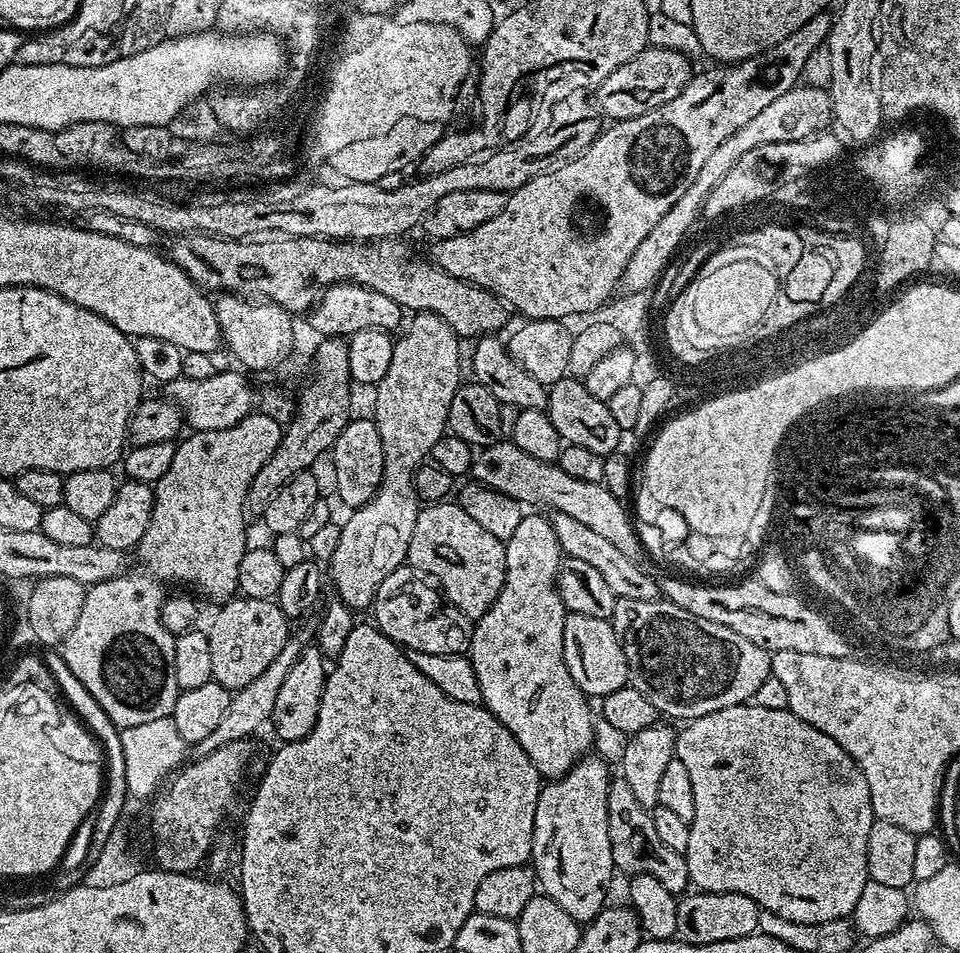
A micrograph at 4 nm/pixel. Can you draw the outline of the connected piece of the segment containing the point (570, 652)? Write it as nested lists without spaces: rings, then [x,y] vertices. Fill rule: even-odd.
[[[568,612],[564,618],[564,661],[570,670],[570,678],[589,698],[603,698],[629,683],[628,663],[624,646],[612,628],[611,619],[594,618],[590,614]]]

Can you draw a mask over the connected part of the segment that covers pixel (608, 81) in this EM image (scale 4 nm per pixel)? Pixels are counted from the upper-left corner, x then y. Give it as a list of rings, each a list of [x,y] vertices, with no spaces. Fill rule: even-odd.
[[[651,46],[644,48],[634,58],[630,58],[630,62],[626,62],[626,66],[618,66],[618,70],[608,73],[607,78],[598,85],[595,89],[595,107],[600,107],[609,116],[609,121],[612,122],[638,118],[666,102],[670,102],[670,98],[678,98],[678,94],[688,85],[688,81],[694,75],[694,68],[691,68],[688,64],[691,64],[689,57],[678,50],[653,48]]]

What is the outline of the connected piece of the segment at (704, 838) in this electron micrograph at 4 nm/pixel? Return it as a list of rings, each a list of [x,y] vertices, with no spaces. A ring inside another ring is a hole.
[[[751,703],[739,704],[706,714],[697,720],[689,720],[684,729],[676,732],[675,759],[686,766],[690,773],[690,782],[694,785],[694,818],[689,824],[690,842],[684,853],[684,863],[688,865],[688,879],[693,889],[702,892],[737,892],[746,894],[754,903],[760,905],[765,913],[773,912],[792,924],[815,926],[831,920],[851,917],[856,907],[861,907],[868,886],[868,863],[866,862],[866,838],[874,819],[870,790],[860,767],[822,730],[814,730],[802,718],[787,710],[762,710]]]

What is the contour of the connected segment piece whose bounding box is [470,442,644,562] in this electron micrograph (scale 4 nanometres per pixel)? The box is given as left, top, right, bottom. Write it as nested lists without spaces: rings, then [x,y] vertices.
[[[511,442],[490,444],[479,449],[472,461],[470,476],[475,483],[485,484],[496,492],[504,493],[518,501],[521,506],[546,504],[555,511],[566,513],[618,546],[628,558],[637,562],[643,561],[644,548],[640,545],[640,536],[636,533],[627,510],[624,509],[625,501],[614,498],[614,494],[610,494],[610,490],[603,483],[596,481],[595,484],[584,476],[568,474],[559,463],[534,458]]]

